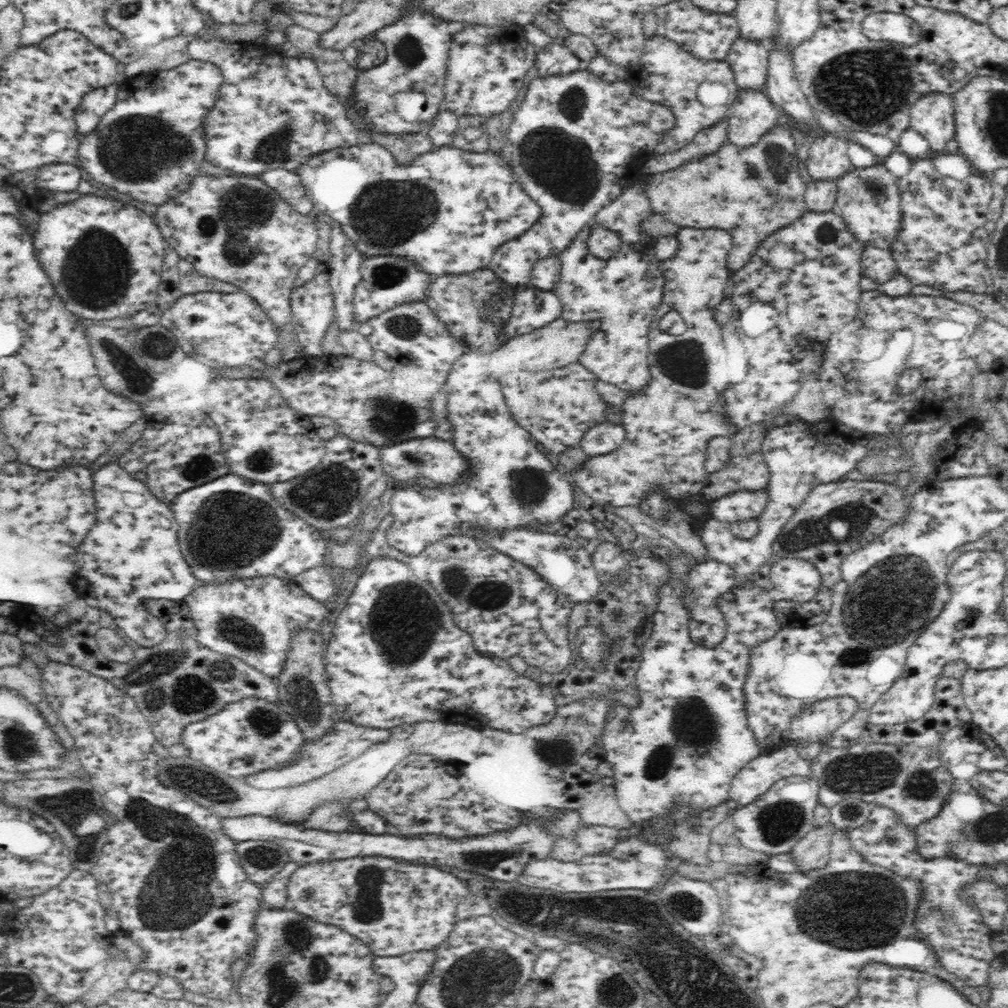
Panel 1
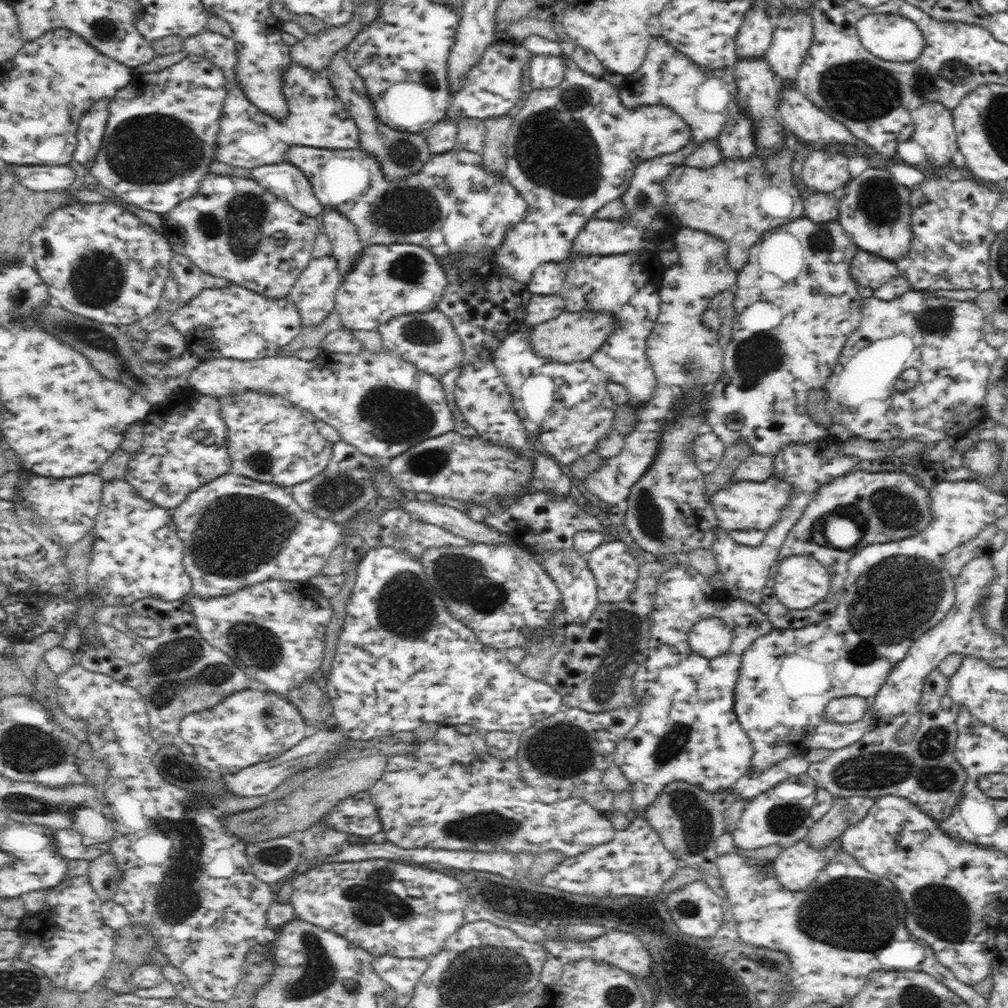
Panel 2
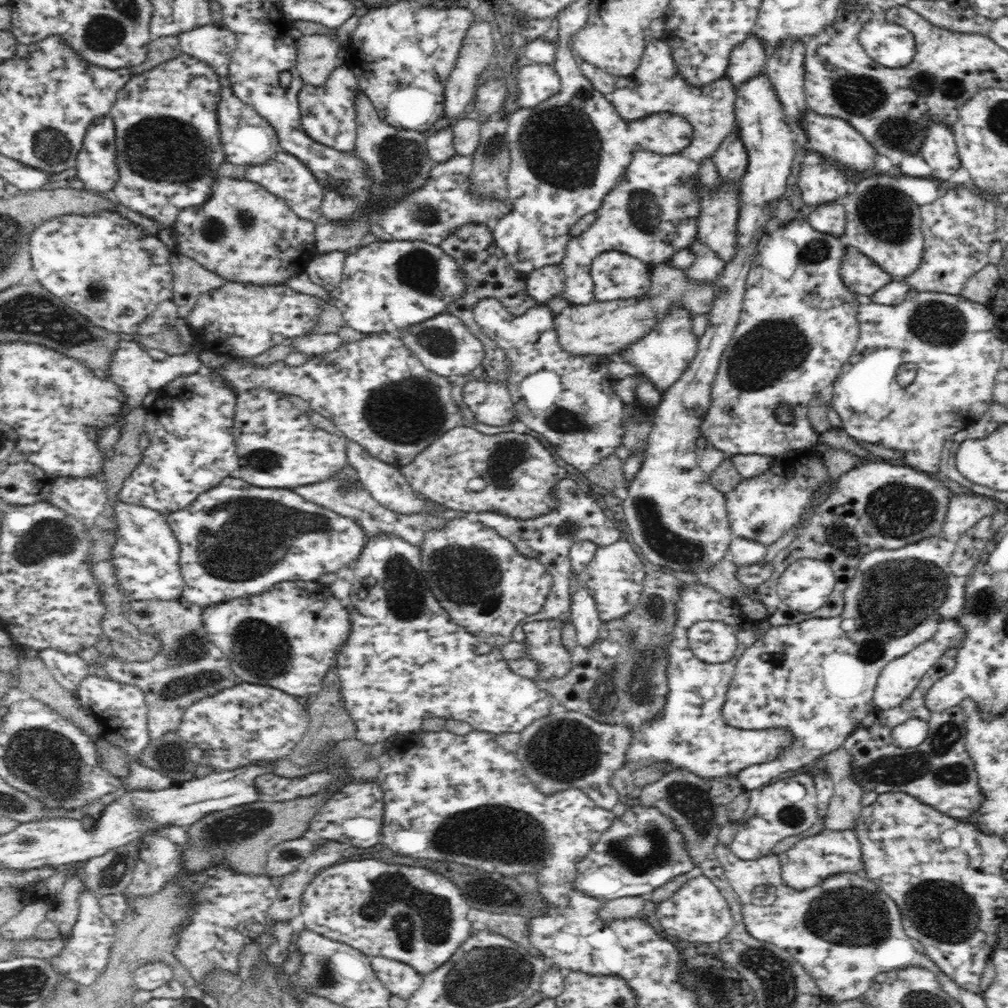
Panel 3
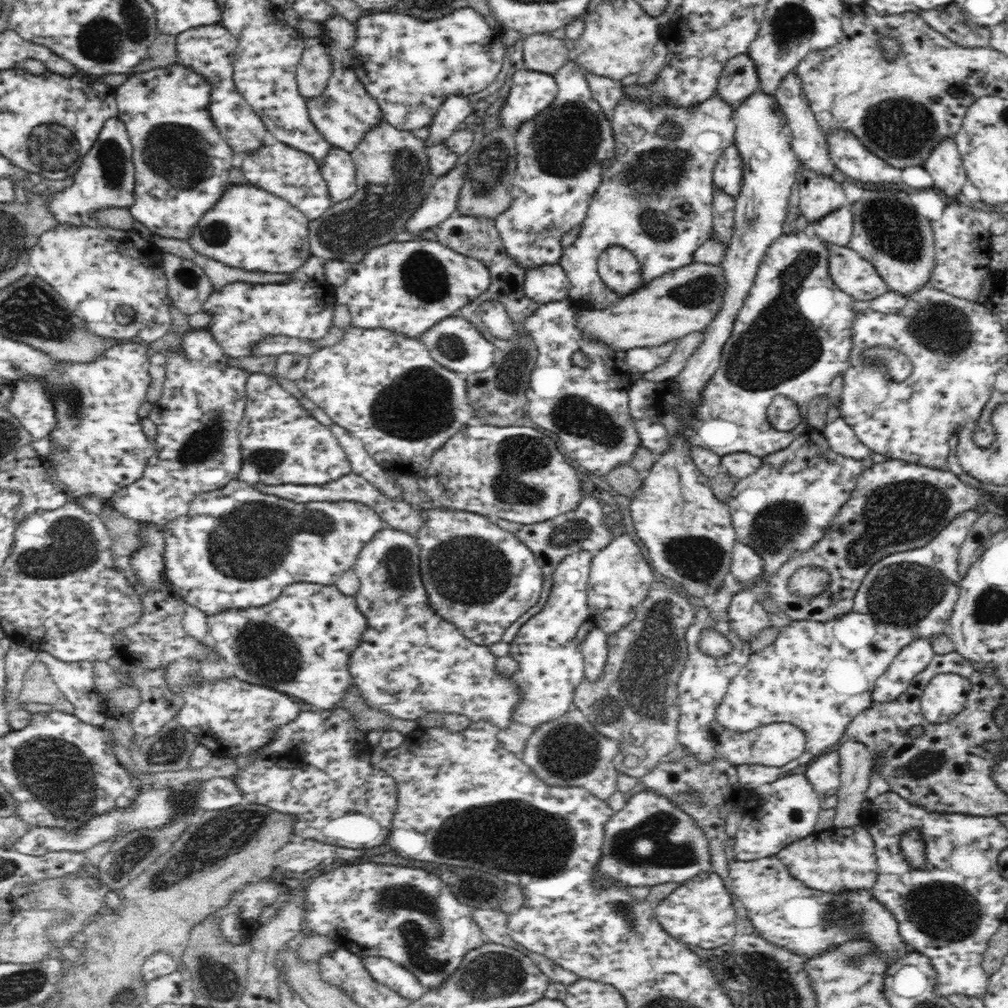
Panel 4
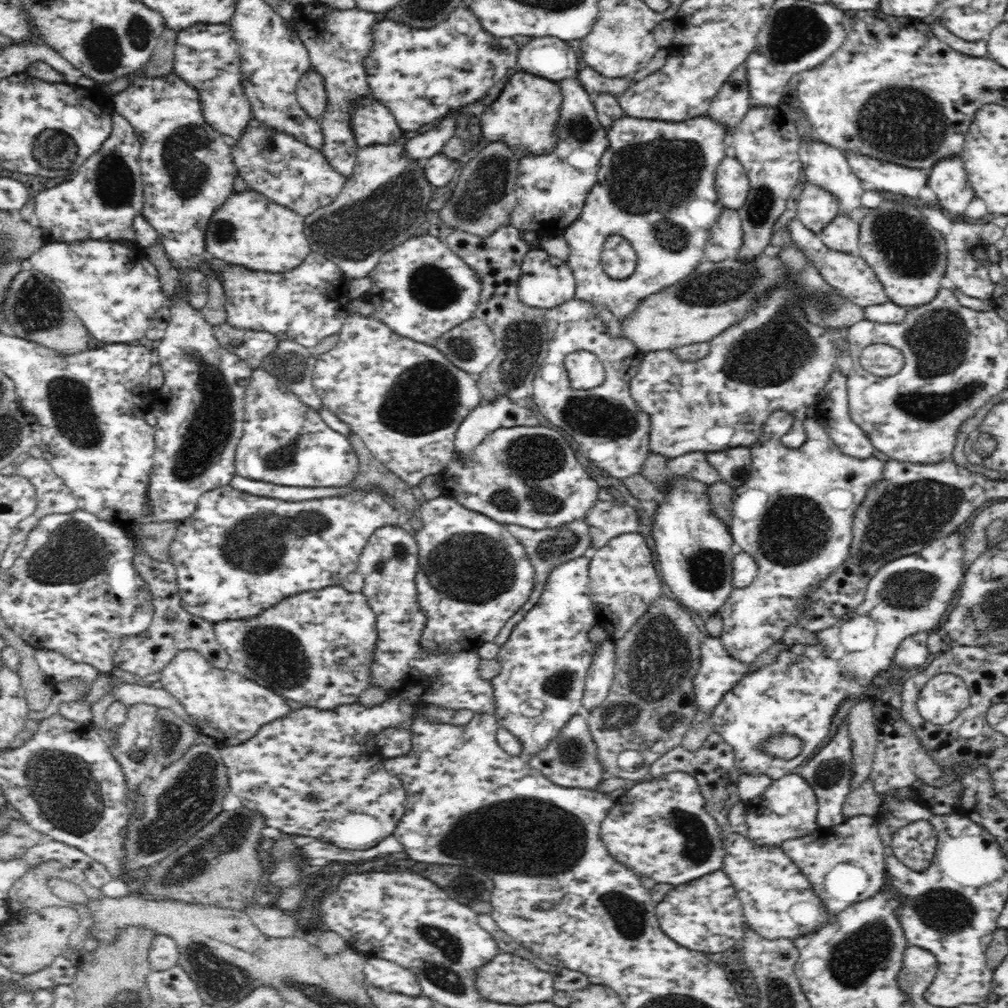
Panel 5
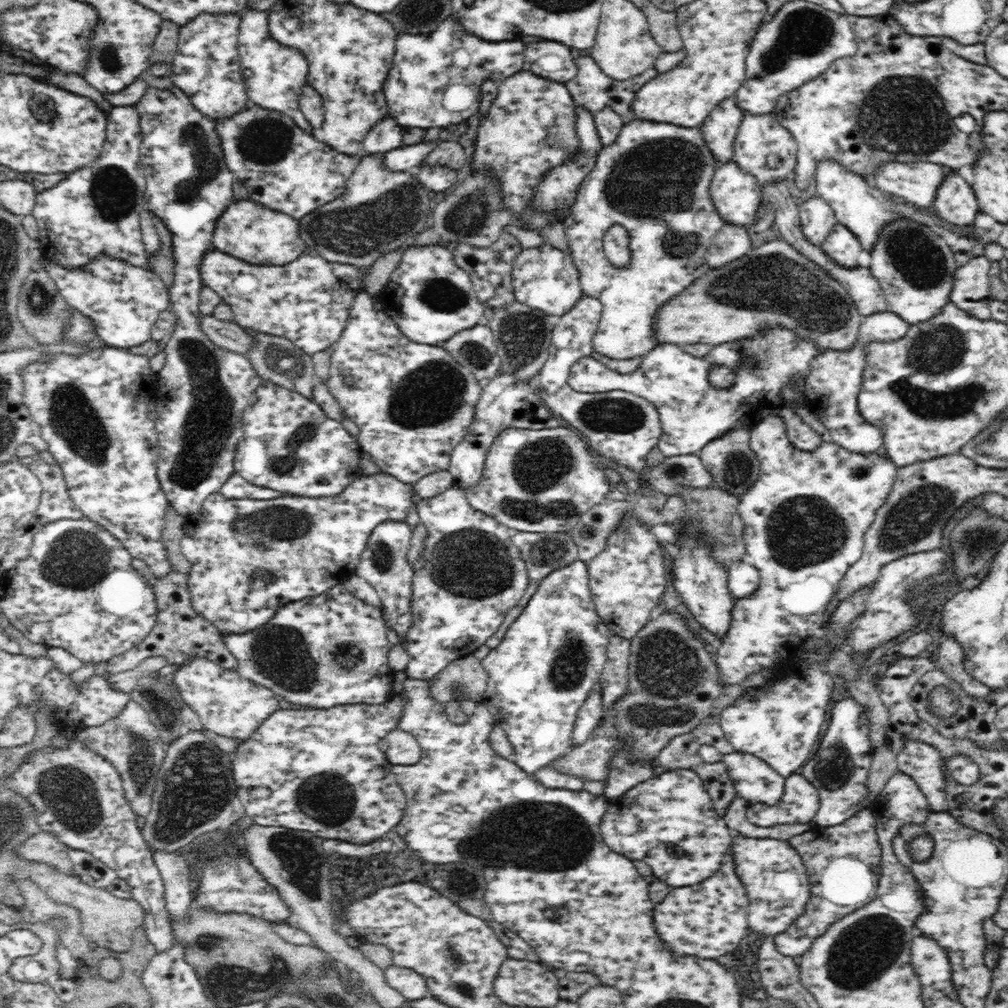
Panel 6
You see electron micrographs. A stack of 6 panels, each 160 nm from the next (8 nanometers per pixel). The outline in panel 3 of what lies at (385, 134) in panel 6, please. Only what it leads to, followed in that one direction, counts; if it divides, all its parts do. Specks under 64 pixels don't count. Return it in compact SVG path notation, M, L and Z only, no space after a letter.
M344 63L336 68L323 86L312 86L303 82L302 129L316 143L336 151L352 153L356 145L356 113L354 113L354 89L359 82L354 70Z

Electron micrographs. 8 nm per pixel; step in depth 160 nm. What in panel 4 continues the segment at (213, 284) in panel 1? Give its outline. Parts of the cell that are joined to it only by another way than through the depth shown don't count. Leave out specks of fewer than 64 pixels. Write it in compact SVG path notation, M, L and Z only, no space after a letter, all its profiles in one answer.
M163 253L163 269L167 276L168 298L184 315L202 311L202 304L212 296L213 284L206 271L194 261Z

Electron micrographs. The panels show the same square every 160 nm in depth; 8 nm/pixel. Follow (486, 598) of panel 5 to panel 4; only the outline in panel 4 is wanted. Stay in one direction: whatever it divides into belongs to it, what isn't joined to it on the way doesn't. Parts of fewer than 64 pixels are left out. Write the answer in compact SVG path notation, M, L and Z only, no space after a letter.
M429 506L428 520L417 532L419 570L436 615L460 628L474 644L489 647L502 641L506 628L519 620L541 597L543 570L534 553L515 534L473 512Z

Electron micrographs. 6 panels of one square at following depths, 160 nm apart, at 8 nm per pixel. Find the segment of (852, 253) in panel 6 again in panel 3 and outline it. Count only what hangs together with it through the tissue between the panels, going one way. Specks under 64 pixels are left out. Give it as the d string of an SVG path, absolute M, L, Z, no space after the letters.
M836 200L814 207L806 220L820 232L842 236L846 224L846 211Z

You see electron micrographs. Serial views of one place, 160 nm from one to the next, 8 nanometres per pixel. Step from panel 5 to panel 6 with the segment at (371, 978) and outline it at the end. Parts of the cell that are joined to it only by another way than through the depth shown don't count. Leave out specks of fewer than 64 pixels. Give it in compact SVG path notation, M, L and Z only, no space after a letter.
M388 965L383 966L383 972L386 983L400 992L405 999L420 1000L424 997L430 997L430 991L428 991L424 977L416 971Z

